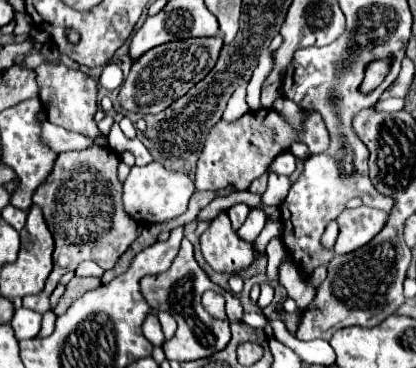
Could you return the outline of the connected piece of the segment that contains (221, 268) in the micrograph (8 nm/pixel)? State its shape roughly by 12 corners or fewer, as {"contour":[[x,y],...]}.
{"contour":[[226,211],[200,235],[206,263],[240,273],[256,259]]}

